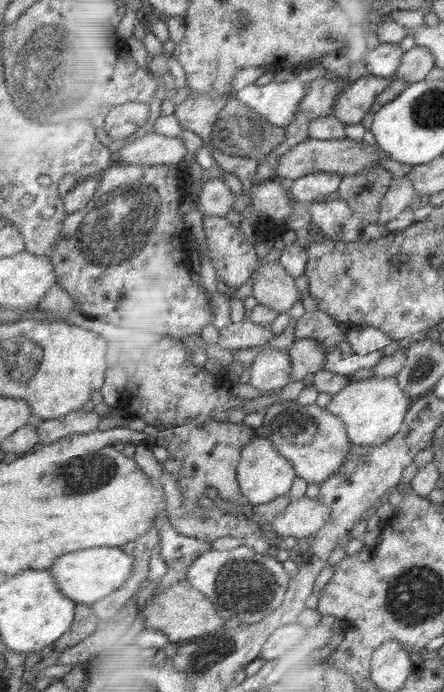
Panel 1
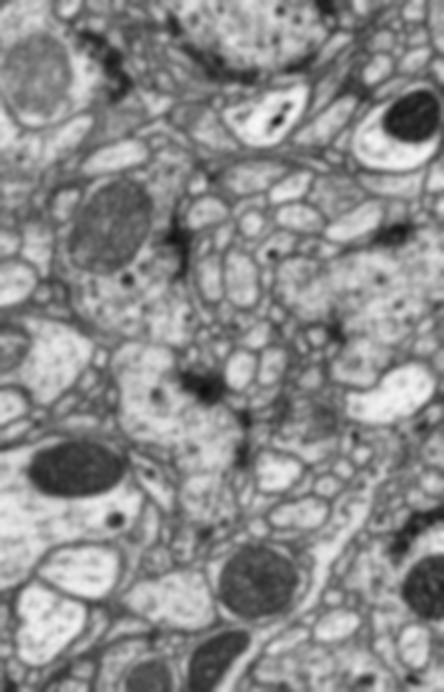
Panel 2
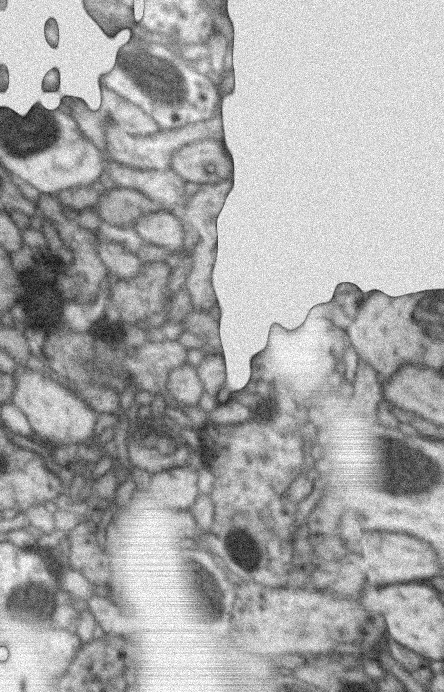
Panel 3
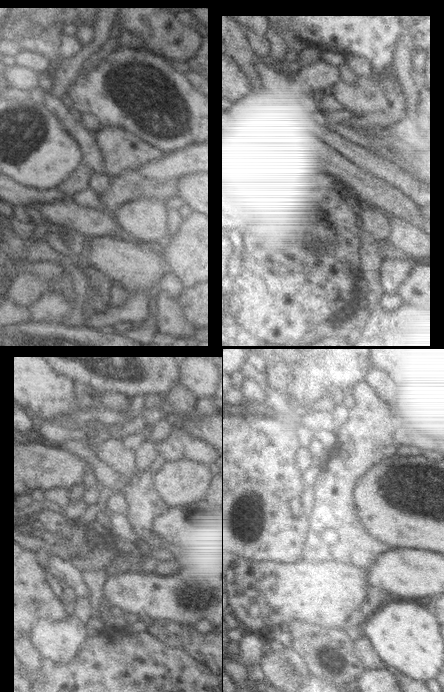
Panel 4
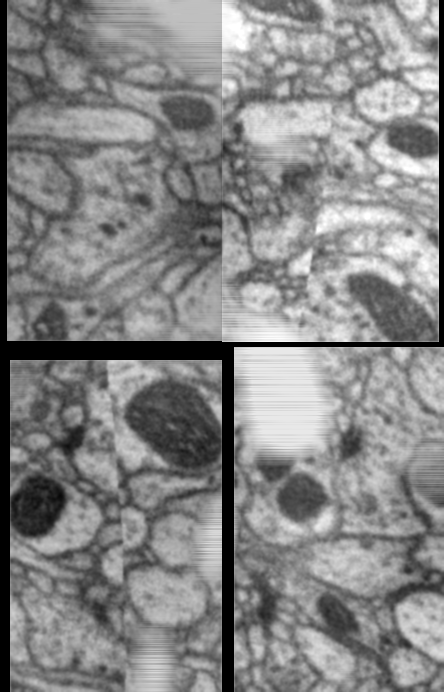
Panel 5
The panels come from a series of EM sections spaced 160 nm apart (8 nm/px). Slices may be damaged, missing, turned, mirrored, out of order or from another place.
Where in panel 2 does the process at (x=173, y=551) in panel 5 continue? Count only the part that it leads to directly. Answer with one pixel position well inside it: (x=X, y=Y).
(x=298, y=217)

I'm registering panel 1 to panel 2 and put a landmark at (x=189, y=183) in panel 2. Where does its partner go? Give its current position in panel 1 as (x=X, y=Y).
(x=207, y=176)

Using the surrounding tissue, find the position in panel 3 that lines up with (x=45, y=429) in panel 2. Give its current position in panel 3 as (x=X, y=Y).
(x=385, y=420)

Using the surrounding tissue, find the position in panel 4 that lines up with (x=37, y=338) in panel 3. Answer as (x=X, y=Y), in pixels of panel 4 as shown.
(x=10, y=318)

